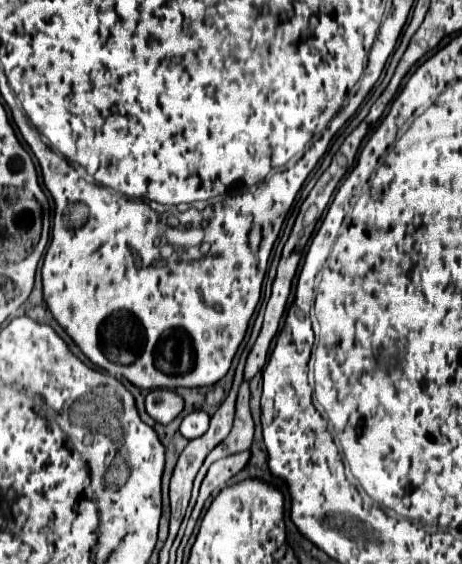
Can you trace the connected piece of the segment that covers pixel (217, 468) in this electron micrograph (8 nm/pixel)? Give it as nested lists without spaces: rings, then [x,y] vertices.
[[[249,451],[239,453],[239,455],[223,457],[223,459],[215,461],[215,463],[209,467],[209,471],[207,471],[207,475],[205,475],[205,479],[203,479],[203,483],[201,483],[199,499],[197,499],[197,505],[195,505],[195,509],[193,509],[191,521],[197,521],[197,517],[199,517],[201,509],[203,509],[203,505],[205,505],[205,501],[209,499],[209,495],[211,495],[213,491],[225,487],[227,481],[229,481],[233,475],[237,475],[237,473],[247,465],[247,461],[249,461]]]

